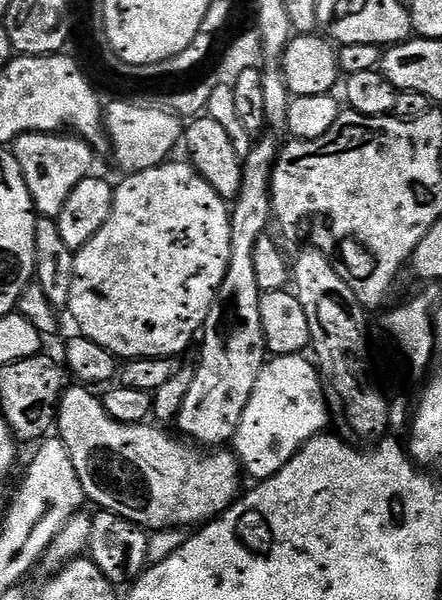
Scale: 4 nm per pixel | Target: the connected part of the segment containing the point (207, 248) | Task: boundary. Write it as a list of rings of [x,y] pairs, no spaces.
[[[167,160],[161,166],[148,168],[139,174],[127,174],[117,183],[112,204],[112,216],[108,216],[108,224],[84,244],[84,248],[77,251],[74,256],[74,279],[72,280],[72,296],[68,314],[74,317],[74,322],[79,326],[81,337],[100,344],[109,354],[119,360],[131,358],[173,358],[182,356],[190,346],[190,341],[195,341],[196,335],[201,331],[208,312],[212,308],[214,298],[218,295],[220,284],[228,272],[230,259],[230,245],[232,244],[232,228],[230,227],[231,207],[223,195],[216,192],[214,185],[207,180],[205,174],[189,161],[174,162]]]

